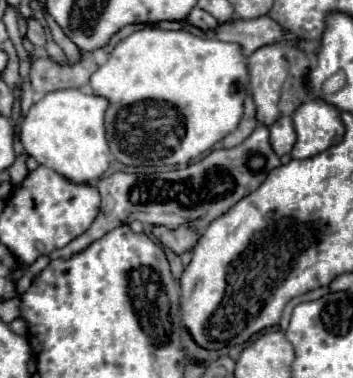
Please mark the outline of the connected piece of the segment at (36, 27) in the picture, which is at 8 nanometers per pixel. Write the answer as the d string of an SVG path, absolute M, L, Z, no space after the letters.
M30 20L28 22L28 34L26 38L36 46L36 48L44 48L46 46L46 30L38 20Z

